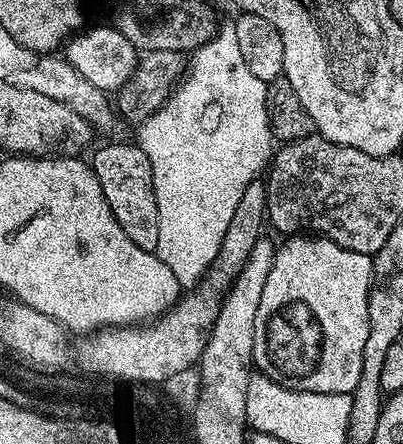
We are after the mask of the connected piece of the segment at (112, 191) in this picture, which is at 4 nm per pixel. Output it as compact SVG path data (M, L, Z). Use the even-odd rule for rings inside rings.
M109 141L106 147L101 147L94 153L93 159L91 158L91 166L94 173L99 177L99 183L103 189L103 195L107 197L107 203L111 205L111 211L115 213L115 219L119 221L119 225L123 225L123 233L127 233L127 237L131 237L131 241L135 241L135 245L139 245L139 249L147 249L151 252L156 252L159 245L159 205L157 204L157 193L155 185L153 184L153 166L147 157L147 153L141 147L140 142L133 141L133 143L113 143L117 141Z

